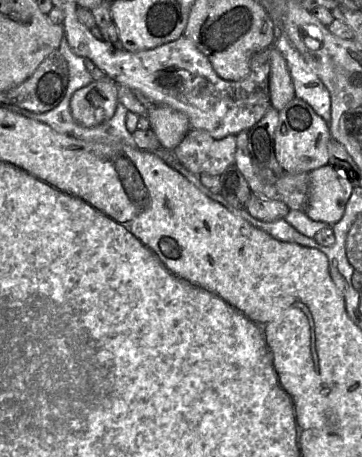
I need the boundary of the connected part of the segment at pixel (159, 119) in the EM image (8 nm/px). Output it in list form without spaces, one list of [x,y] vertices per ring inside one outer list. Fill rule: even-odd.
[[[164,105],[151,107],[146,116],[161,148],[177,146],[191,129],[185,114]]]

